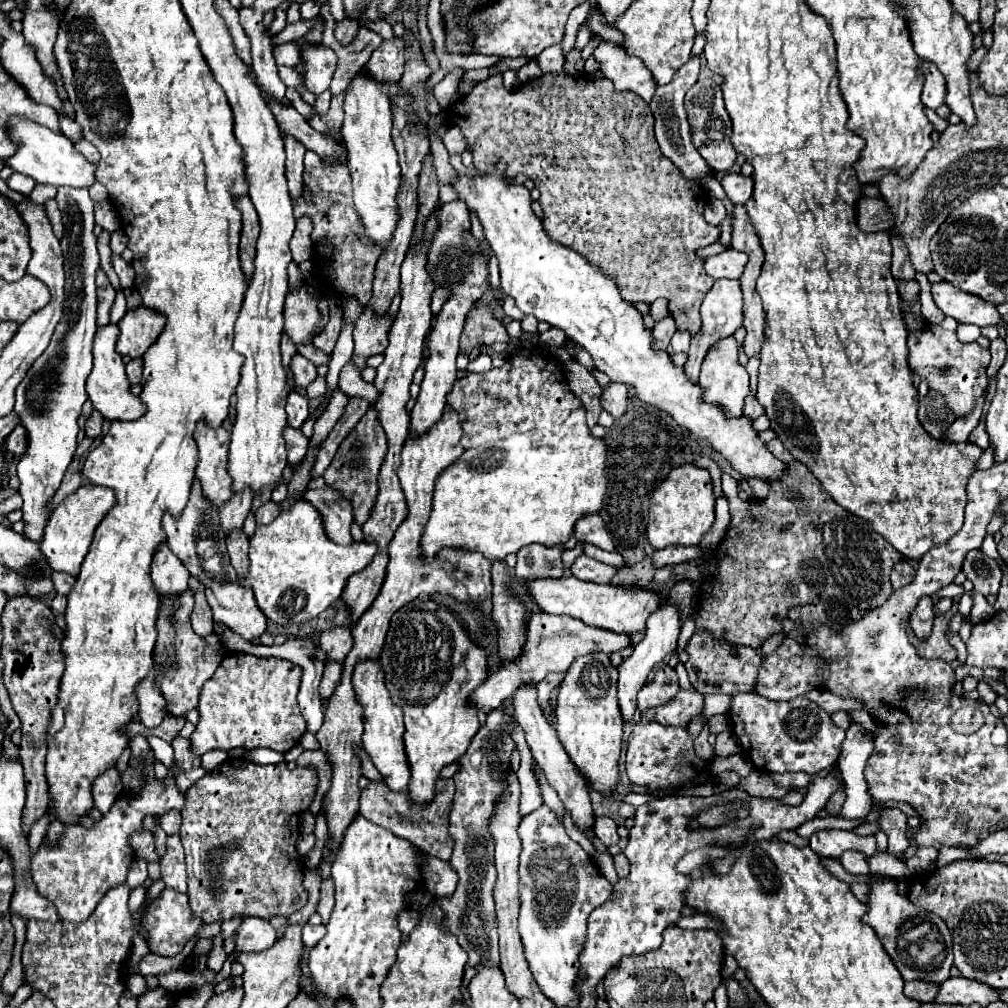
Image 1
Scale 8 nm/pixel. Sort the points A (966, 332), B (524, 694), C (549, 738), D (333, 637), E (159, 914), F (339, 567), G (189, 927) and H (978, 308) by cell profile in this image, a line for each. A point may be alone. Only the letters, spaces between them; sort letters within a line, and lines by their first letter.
A
B C
D
E G
F
H

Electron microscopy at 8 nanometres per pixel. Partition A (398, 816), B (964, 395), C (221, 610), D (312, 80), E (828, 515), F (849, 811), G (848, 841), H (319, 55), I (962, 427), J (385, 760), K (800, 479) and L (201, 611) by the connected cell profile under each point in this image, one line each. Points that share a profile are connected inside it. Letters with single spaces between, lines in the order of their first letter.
A
B
C
D H
E K
F
G
I
J
L

